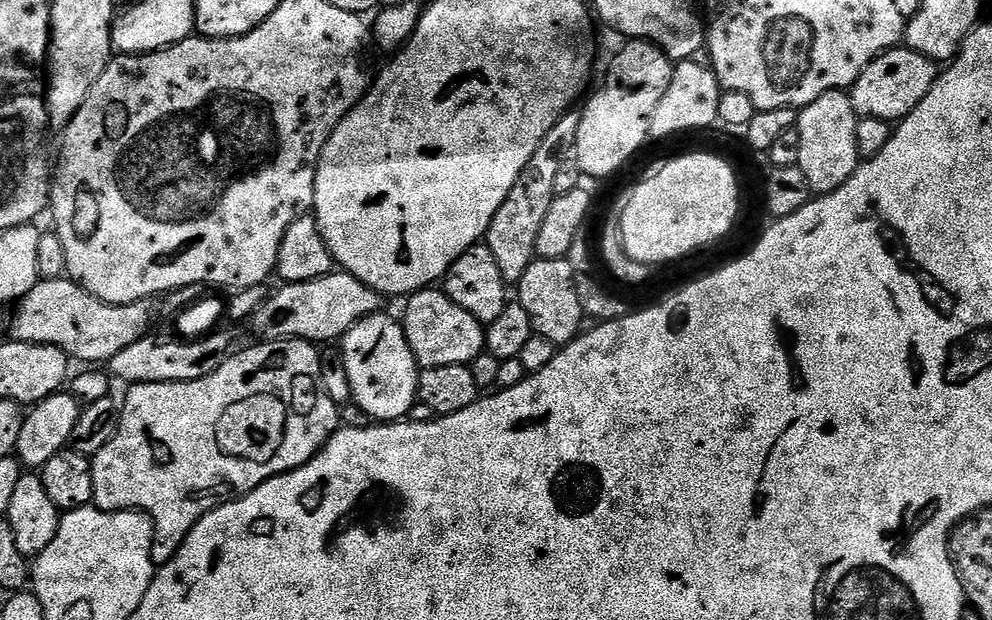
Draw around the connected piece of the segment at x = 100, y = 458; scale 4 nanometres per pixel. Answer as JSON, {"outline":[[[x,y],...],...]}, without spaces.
{"outline":[[[270,340],[267,342],[259,342],[253,348],[244,348],[241,350],[233,351],[229,356],[226,363],[218,366],[218,370],[214,370],[214,374],[206,374],[206,378],[198,378],[190,382],[174,382],[173,384],[134,384],[127,389],[128,393],[125,394],[124,400],[122,399],[122,407],[120,409],[120,425],[114,434],[114,438],[110,438],[110,442],[106,442],[106,446],[102,446],[102,450],[98,450],[96,456],[91,457],[92,461],[92,477],[94,478],[94,494],[92,495],[92,504],[95,507],[102,509],[103,512],[130,512],[138,511],[144,513],[145,516],[152,518],[154,525],[154,535],[152,538],[152,558],[157,565],[170,562],[170,558],[174,558],[174,554],[182,546],[182,542],[190,534],[192,527],[204,517],[207,512],[212,512],[221,504],[229,504],[232,500],[238,500],[240,497],[250,494],[258,486],[262,486],[262,482],[266,482],[270,478],[280,476],[284,472],[293,472],[295,468],[301,468],[304,464],[309,464],[320,453],[320,449],[328,443],[328,437],[333,436],[335,432],[341,427],[340,421],[341,409],[333,402],[326,394],[326,386],[322,386],[322,366],[320,365],[321,349],[313,344],[310,340]]]}

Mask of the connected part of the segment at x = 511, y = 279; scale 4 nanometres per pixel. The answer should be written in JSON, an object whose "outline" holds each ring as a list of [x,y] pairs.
{"outline":[[[579,111],[565,112],[564,117],[550,130],[550,134],[542,138],[542,146],[534,150],[534,158],[530,158],[518,182],[514,182],[514,190],[506,194],[506,202],[498,206],[498,214],[494,214],[494,222],[490,222],[486,243],[488,249],[494,254],[494,258],[498,258],[502,278],[509,286],[519,285],[522,274],[526,274],[533,260],[537,259],[538,230],[542,230],[546,213],[550,210],[553,200],[556,199],[554,181],[558,179],[558,170],[562,162],[573,155],[579,125]]]}

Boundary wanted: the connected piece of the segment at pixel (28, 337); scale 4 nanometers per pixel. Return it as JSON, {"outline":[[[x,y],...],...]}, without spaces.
{"outline":[[[71,278],[37,280],[25,296],[19,297],[16,313],[8,336],[18,342],[58,346],[73,361],[85,360],[85,365],[100,366],[114,358],[114,354],[134,346],[138,338],[149,335],[152,308],[148,300],[129,304],[111,304],[94,298]]]}

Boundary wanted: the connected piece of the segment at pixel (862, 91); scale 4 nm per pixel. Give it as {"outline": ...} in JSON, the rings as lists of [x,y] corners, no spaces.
{"outline":[[[897,46],[870,62],[850,89],[852,105],[857,117],[873,116],[879,120],[899,122],[909,116],[936,84],[937,65],[913,48]]]}

